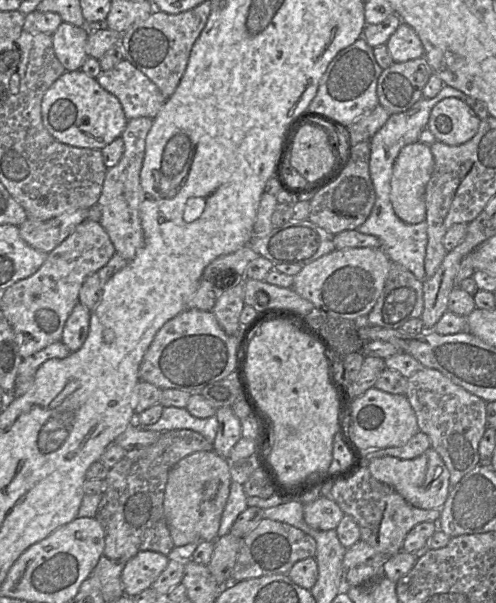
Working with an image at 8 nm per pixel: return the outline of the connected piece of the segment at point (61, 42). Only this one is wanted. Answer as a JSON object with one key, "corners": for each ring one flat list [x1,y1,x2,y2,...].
{"corners":[[62,22,52,35,55,55,67,72,81,69,87,59,86,44,88,34,84,27,75,27]]}

